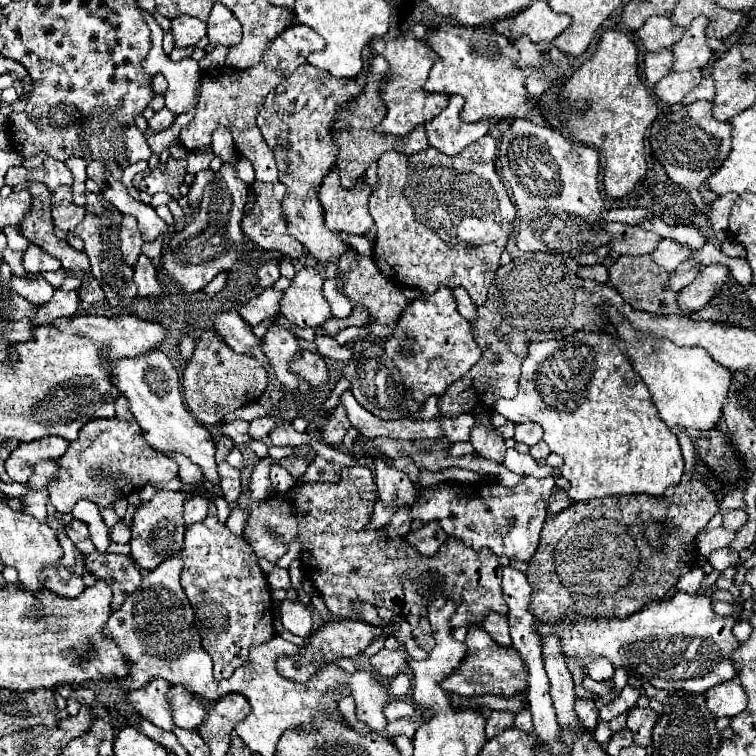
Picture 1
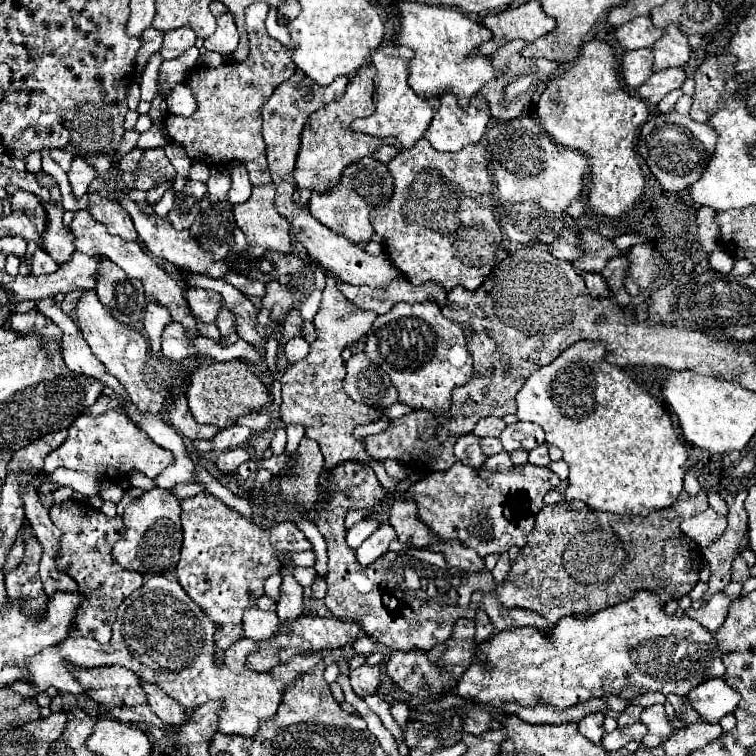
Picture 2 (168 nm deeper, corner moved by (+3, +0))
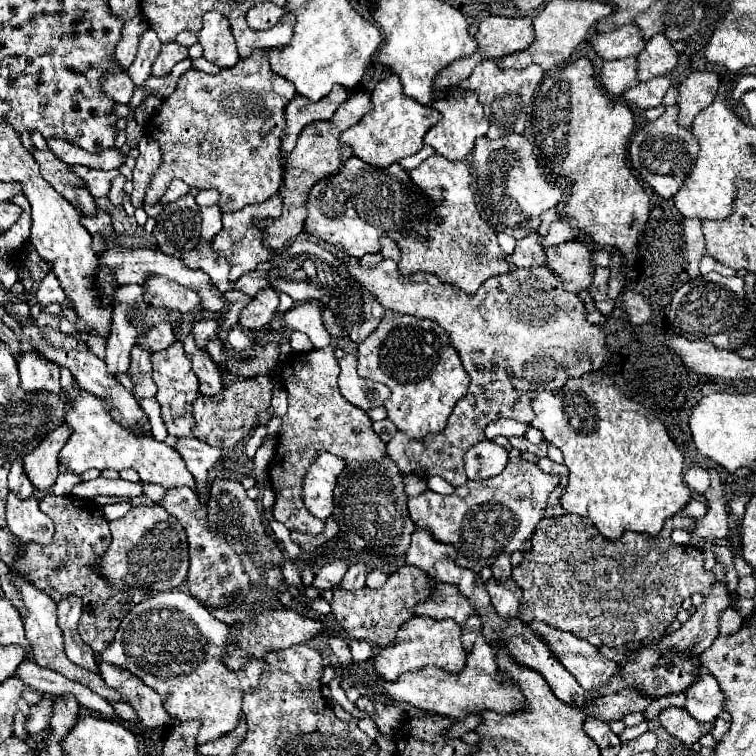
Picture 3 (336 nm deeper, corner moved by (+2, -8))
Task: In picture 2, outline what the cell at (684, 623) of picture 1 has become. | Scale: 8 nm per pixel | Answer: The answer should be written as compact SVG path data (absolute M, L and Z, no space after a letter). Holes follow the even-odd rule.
M637 591L631 599L621 601L613 607L605 607L593 613L589 619L561 619L549 635L533 627L495 631L487 641L477 645L475 661L459 679L457 687L449 693L477 705L503 707L505 703L515 701L519 705L533 707L543 701L555 709L567 709L593 697L607 695L617 695L623 699L653 691L661 691L665 695L687 695L689 689L697 687L701 681L723 675L725 665L721 661L721 651L717 649L711 633L701 623L689 619L687 615L683 615L683 611L677 611L675 617L669 617L659 605L657 595L649 591Z

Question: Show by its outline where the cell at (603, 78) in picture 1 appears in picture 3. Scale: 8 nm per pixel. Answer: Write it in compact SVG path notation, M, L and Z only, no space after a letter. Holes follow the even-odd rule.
M580 57L564 69L544 77L532 105L532 119L558 117L560 109L570 109L570 129L566 129L566 145L562 153L550 157L550 141L542 141L540 165L556 179L568 181L568 217L574 217L578 229L588 233L600 247L620 249L628 263L636 261L638 235L650 213L648 195L626 165L626 147L634 131L634 115L628 105L606 97L598 85L592 61Z

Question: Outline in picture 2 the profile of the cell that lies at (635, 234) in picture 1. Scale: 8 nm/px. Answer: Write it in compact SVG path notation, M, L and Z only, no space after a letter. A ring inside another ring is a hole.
M583 229L579 231L579 249L583 245L583 255L579 259L573 261L573 267L577 269L577 273L585 271L585 273L601 273L601 269L607 265L607 261L611 257L621 255L619 249L601 233L591 231L591 229Z

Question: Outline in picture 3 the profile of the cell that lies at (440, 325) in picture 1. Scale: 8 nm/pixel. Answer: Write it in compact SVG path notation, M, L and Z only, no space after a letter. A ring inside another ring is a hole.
M386 311L380 325L366 337L364 343L358 345L358 375L384 383L392 391L390 399L384 403L388 417L400 431L404 431L414 439L422 439L428 433L440 433L446 427L446 421L456 401L468 393L468 385L470 385L470 375L466 373L460 355L450 345L448 335L442 331L442 327L436 321L416 319L392 311Z

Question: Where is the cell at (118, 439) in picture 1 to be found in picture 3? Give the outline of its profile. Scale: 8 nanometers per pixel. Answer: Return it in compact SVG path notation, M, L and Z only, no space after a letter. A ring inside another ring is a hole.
M70 389L66 397L72 403L72 409L66 413L66 423L74 429L70 439L66 441L64 449L60 451L60 469L70 471L70 473L86 473L88 469L124 469L132 467L138 471L140 481L144 483L158 483L166 489L170 487L190 487L196 489L196 481L192 473L186 469L184 459L176 449L172 449L166 443L156 441L148 433L134 433L132 429L122 427L120 423L114 421L110 413L110 403L106 399L100 399L96 395L90 395L86 391L76 391Z

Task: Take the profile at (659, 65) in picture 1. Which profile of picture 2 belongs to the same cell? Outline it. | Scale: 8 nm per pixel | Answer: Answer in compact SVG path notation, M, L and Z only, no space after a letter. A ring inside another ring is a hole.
M635 49L625 51L621 57L621 75L627 83L627 87L635 89L641 83L645 83L653 73L653 53L651 49Z

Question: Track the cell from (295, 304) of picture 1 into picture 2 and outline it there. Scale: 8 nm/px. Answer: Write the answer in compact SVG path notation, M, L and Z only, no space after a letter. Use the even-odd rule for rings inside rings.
M269 281L265 289L267 289L267 293L261 299L261 307L265 307L265 309L271 311L271 319L273 321L281 321L305 297L303 291L285 287L285 285L277 283L277 281Z

